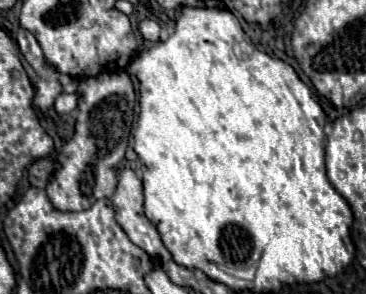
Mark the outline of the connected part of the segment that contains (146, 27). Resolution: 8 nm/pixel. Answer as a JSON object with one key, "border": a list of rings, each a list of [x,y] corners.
{"border":[[[149,18],[141,20],[139,22],[139,32],[149,42],[157,42],[159,40],[159,24],[155,20],[149,20]]]}

